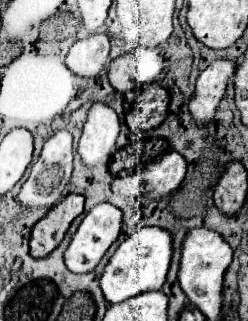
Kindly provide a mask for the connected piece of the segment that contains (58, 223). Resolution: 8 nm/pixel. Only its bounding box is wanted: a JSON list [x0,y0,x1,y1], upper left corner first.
[30,193,84,259]

